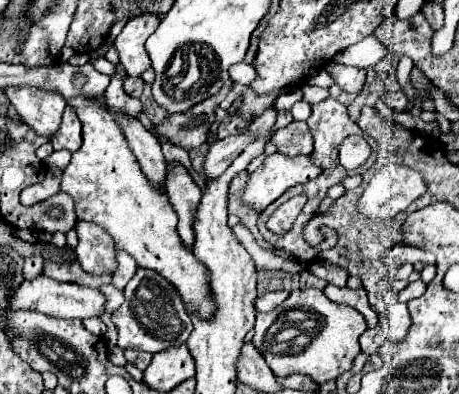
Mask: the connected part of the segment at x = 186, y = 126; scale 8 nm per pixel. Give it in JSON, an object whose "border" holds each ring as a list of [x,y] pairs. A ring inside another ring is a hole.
{"border":[[[228,80],[220,88],[218,94],[196,104],[192,110],[178,114],[178,116],[172,114],[160,128],[156,128],[158,134],[162,138],[168,138],[176,146],[186,148],[186,150],[188,148],[200,148],[200,144],[206,142],[210,126],[214,122],[214,110],[224,100],[224,96],[228,94],[230,88],[232,88],[232,80]]]}

